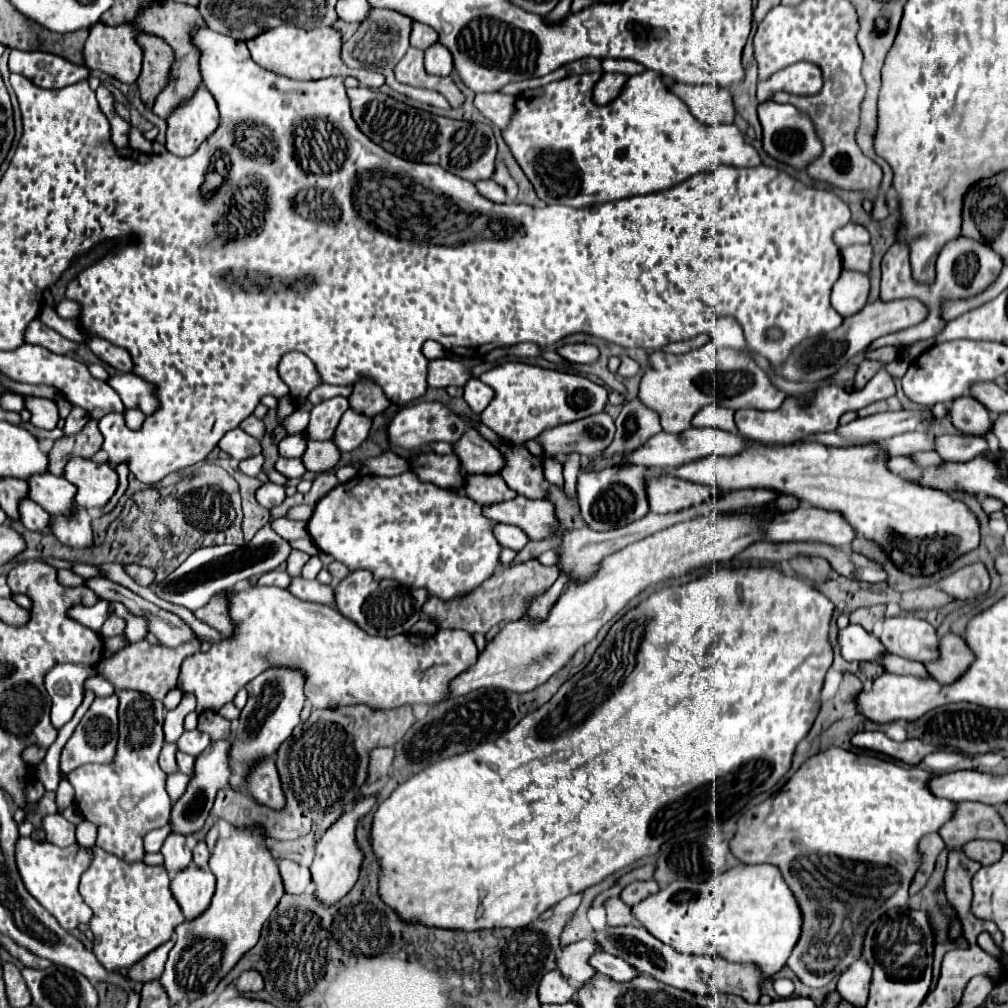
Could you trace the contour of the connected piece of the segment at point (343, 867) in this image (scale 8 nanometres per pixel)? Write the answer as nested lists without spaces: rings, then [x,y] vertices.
[[[378,792],[376,794],[368,794],[368,796],[360,796],[352,810],[344,812],[326,832],[324,836],[318,840],[316,844],[316,858],[310,866],[312,872],[312,880],[316,884],[316,896],[320,902],[324,904],[334,904],[336,900],[340,900],[342,896],[346,896],[346,892],[350,892],[350,888],[354,886],[354,882],[358,880],[360,874],[360,866],[364,862],[364,852],[360,850],[358,842],[356,842],[356,824],[360,818],[364,818],[372,806],[378,802]]]

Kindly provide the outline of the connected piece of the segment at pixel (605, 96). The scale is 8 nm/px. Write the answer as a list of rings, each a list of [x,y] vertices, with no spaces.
[[[602,74],[602,78],[594,84],[594,102],[596,104],[608,104],[612,102],[618,92],[622,90],[624,82],[626,82],[628,76],[624,74]]]

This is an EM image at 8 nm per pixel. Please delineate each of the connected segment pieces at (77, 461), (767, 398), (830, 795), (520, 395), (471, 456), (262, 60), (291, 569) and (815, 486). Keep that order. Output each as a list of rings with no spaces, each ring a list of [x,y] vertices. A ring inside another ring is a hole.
[[[74,458],[66,464],[66,480],[78,486],[76,502],[84,508],[106,506],[118,488],[118,474],[110,464],[96,464],[88,458]]]
[[[712,342],[680,356],[654,352],[650,356],[650,370],[646,370],[644,378],[640,380],[638,396],[646,408],[660,416],[662,430],[674,434],[690,428],[692,416],[712,402],[732,410],[776,410],[786,398],[784,392],[774,388],[774,384],[754,360],[746,358],[738,350],[716,348]]]
[[[832,746],[804,762],[778,794],[750,808],[744,814],[748,820],[738,820],[738,832],[730,840],[732,854],[744,864],[768,862],[778,866],[800,902],[804,926],[800,942],[788,958],[788,966],[810,988],[826,986],[858,960],[870,922],[892,906],[908,902],[910,882],[922,864],[920,840],[930,832],[938,832],[956,812],[958,804],[936,798],[930,792],[928,784],[936,774],[918,766],[904,766]]]
[[[522,362],[500,364],[484,372],[480,380],[494,390],[494,398],[488,404],[488,408],[480,414],[480,420],[496,434],[508,438],[514,444],[532,440],[546,428],[600,414],[604,412],[604,406],[608,402],[608,390],[604,386],[590,382],[584,376],[544,370]]]
[[[472,428],[454,444],[454,452],[462,462],[462,470],[470,474],[500,474],[506,466],[502,452]]]
[[[278,26],[252,38],[248,50],[252,58],[266,70],[296,78],[296,80],[318,80],[328,76],[354,76],[366,88],[378,88],[378,74],[370,70],[352,70],[340,60],[340,33],[333,27],[318,27],[313,30],[298,30],[294,26]]]
[[[292,550],[292,556],[288,558],[288,574],[290,576],[302,576],[302,566],[310,560],[310,554],[304,554],[300,550]]]
[[[818,442],[776,448],[750,446],[740,456],[710,456],[678,466],[668,474],[672,472],[678,478],[724,490],[774,488],[778,494],[794,494],[800,502],[838,510],[854,530],[880,542],[896,566],[910,574],[934,574],[980,544],[978,520],[962,502],[952,500],[946,492],[922,488],[900,474],[892,474],[886,468],[886,456],[878,452],[878,444],[848,448],[830,448]]]

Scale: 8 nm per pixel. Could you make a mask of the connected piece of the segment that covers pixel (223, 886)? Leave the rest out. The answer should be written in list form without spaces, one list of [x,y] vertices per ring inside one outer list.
[[[234,826],[228,838],[218,838],[210,856],[210,870],[216,876],[212,902],[202,916],[178,924],[176,944],[160,976],[160,984],[168,992],[172,1004],[182,1002],[182,998],[196,1000],[202,992],[212,992],[242,954],[258,942],[262,924],[286,894],[278,872],[278,860],[272,856],[266,840],[268,836],[258,836],[258,832],[246,832],[246,828]]]

